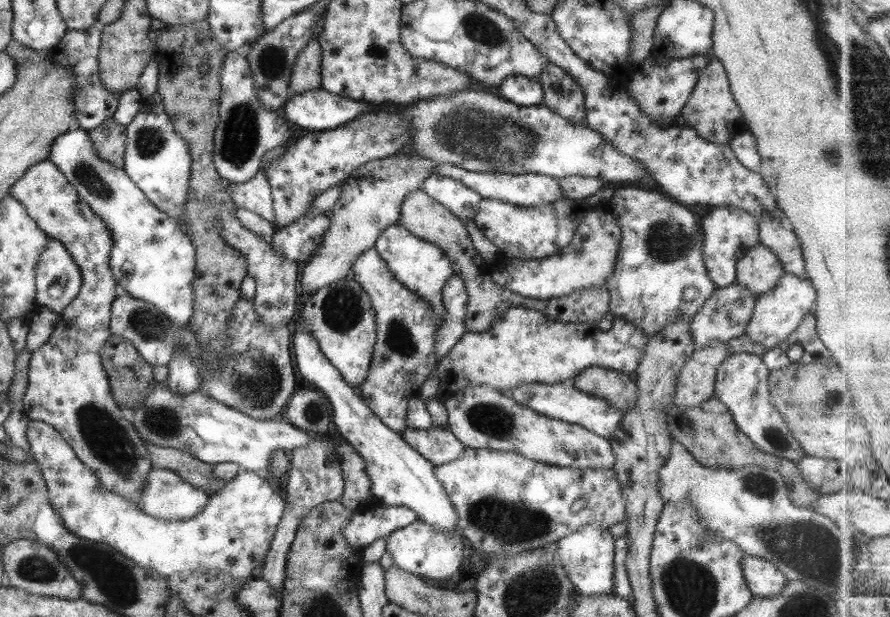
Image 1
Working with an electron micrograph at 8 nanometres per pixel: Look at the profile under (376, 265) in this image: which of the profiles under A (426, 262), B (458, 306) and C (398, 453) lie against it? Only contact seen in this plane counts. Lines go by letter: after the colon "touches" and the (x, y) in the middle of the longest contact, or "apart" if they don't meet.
A: touches (406, 287)
B: touches (434, 343)
C: touches (376, 416)

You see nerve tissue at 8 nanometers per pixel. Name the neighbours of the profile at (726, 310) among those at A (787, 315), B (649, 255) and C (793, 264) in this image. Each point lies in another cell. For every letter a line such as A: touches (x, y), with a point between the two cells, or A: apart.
A: touches (750, 315)
B: touches (701, 306)
C: apart

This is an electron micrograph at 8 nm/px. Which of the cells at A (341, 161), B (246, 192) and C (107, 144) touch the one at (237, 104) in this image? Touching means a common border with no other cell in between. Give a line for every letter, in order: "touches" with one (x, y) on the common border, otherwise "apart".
A: touches (270, 153)
B: touches (246, 180)
C: apart

